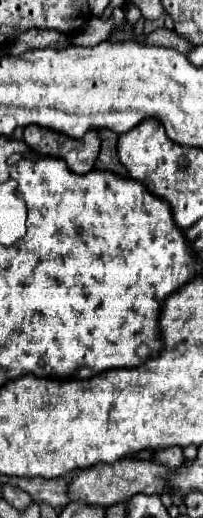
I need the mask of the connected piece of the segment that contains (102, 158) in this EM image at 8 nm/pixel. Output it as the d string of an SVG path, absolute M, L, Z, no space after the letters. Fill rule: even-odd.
M98 130L98 136L100 136L102 144L100 144L100 154L98 154L98 160L94 166L100 170L116 172L118 176L128 176L126 168L118 162L118 154L116 154L118 136L112 130Z

